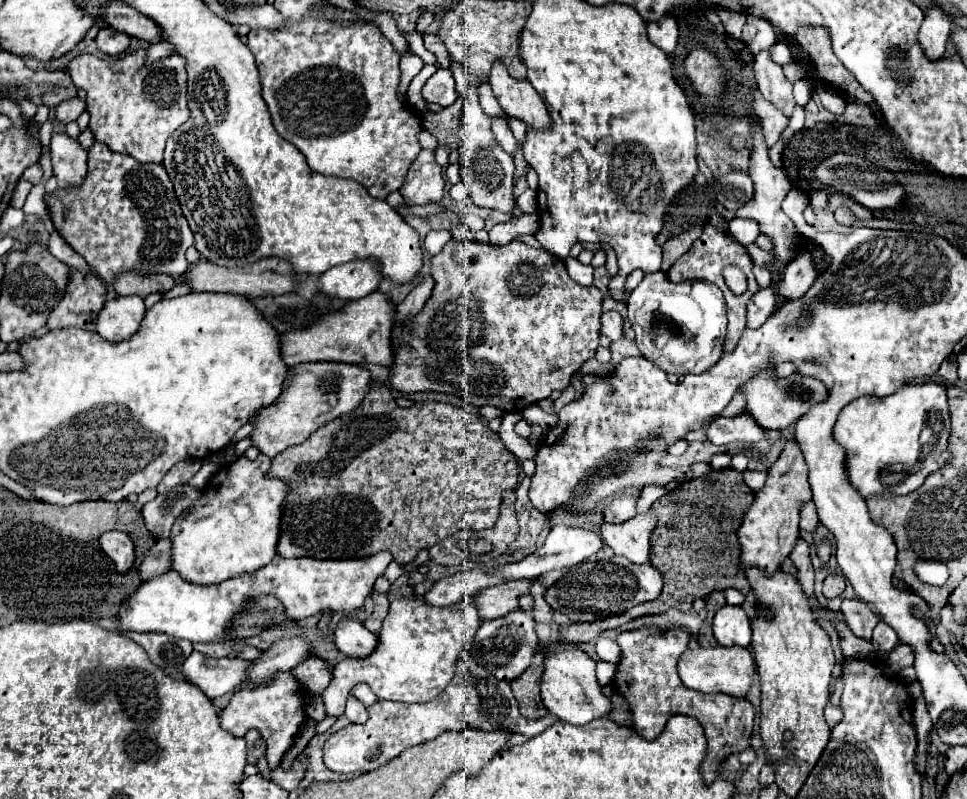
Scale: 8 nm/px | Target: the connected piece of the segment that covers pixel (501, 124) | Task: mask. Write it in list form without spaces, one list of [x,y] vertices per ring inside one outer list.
[[[500,114],[500,116],[492,116],[492,128],[494,128],[494,136],[498,140],[498,144],[508,152],[514,154],[516,150],[516,138],[512,136],[512,130],[508,126],[508,116]]]

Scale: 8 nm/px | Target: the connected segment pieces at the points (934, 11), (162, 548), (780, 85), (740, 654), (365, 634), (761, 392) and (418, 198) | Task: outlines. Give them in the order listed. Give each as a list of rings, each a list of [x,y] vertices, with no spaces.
[[[932,6],[926,12],[926,18],[922,22],[922,28],[918,32],[918,42],[924,48],[926,56],[936,60],[944,54],[946,42],[950,36],[950,22],[948,16],[942,12],[942,8]]]
[[[158,540],[150,552],[146,554],[142,566],[140,566],[140,578],[142,580],[152,580],[170,570],[170,540]]]
[[[762,50],[754,58],[754,74],[760,94],[772,102],[778,110],[782,110],[786,116],[792,116],[794,108],[794,96],[792,96],[792,84],[786,80],[784,70],[780,64],[774,64],[768,50]]]
[[[698,648],[698,650],[688,650],[680,662],[678,662],[678,674],[680,680],[700,692],[722,692],[730,694],[736,698],[746,698],[748,690],[756,678],[756,664],[752,660],[752,654],[748,648]]]
[[[342,620],[334,630],[334,644],[350,658],[366,658],[376,648],[376,636],[364,628],[358,620]]]
[[[770,368],[766,372],[762,370],[754,380],[750,380],[742,388],[742,392],[748,398],[748,412],[766,430],[788,428],[790,424],[800,420],[810,408],[814,408],[816,402],[822,402],[828,396],[828,390],[826,390],[824,382],[820,382],[818,378],[810,378],[810,376],[806,378],[806,376],[792,374],[784,380],[774,380],[774,370],[770,370]]]
[[[422,150],[420,156],[412,162],[400,192],[408,206],[442,204],[444,176],[442,168],[434,160],[432,150]]]

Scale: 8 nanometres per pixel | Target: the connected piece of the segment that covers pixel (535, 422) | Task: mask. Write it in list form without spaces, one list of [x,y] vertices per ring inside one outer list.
[[[532,404],[532,406],[528,406],[528,408],[524,408],[522,410],[522,418],[528,422],[528,424],[532,424],[532,426],[540,426],[540,428],[552,428],[556,422],[558,422],[558,416],[556,414],[548,414],[548,412],[544,412],[538,404]]]

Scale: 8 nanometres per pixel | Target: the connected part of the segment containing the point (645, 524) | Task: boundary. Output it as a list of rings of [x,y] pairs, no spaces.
[[[646,512],[622,524],[602,524],[600,532],[614,554],[624,556],[634,564],[646,564],[650,550],[648,540],[656,528],[656,522],[658,518],[652,512]]]

